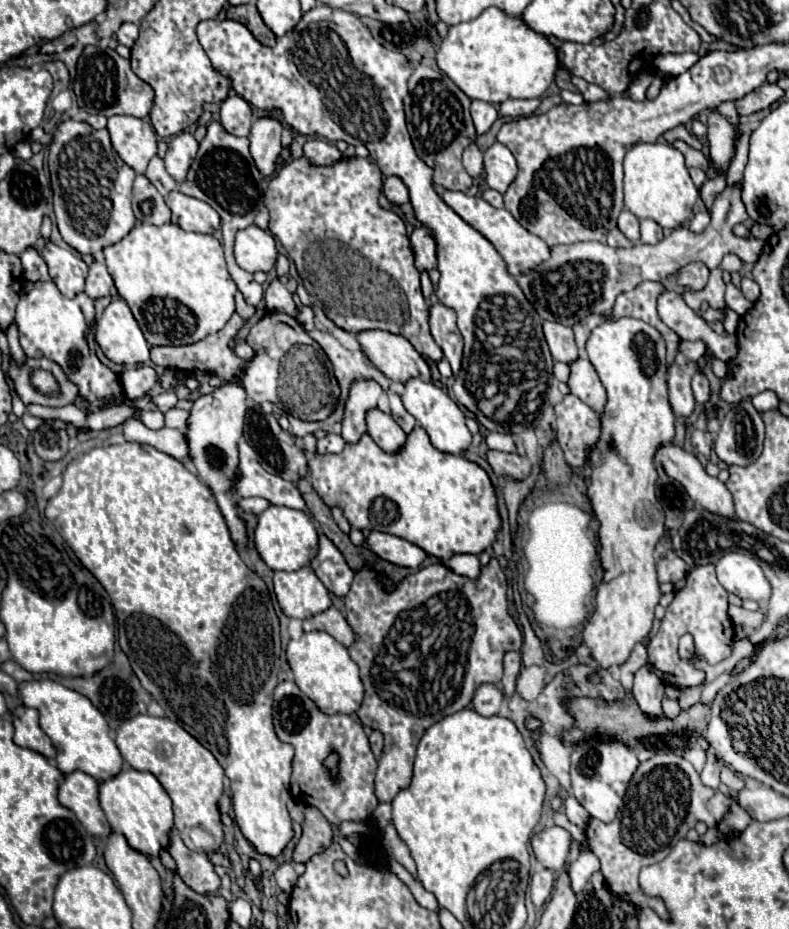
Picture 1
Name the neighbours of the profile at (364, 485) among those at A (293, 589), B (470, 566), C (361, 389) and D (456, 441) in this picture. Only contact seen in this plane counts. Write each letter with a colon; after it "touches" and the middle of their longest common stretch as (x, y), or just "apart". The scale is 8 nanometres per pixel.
A: apart
B: touches (461, 553)
C: touches (358, 441)
D: touches (435, 445)

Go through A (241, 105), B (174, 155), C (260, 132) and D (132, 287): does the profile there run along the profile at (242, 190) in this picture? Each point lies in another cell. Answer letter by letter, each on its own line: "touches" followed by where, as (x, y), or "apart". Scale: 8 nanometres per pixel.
A: touches (229, 132)
B: touches (190, 165)
C: touches (254, 162)
D: touches (227, 266)

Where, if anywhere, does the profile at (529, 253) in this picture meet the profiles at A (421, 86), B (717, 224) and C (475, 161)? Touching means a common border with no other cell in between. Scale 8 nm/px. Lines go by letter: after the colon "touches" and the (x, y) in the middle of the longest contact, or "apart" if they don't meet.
A: touches (456, 190)
B: touches (537, 264)
C: apart

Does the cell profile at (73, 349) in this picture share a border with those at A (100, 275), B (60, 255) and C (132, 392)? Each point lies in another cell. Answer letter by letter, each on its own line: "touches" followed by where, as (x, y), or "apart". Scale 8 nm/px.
A: touches (89, 297)
B: touches (62, 293)
C: touches (120, 385)

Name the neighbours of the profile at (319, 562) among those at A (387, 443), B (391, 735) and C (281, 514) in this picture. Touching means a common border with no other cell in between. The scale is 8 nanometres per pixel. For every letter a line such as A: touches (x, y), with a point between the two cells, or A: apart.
A: apart
B: touches (350, 586)
C: touches (316, 549)

